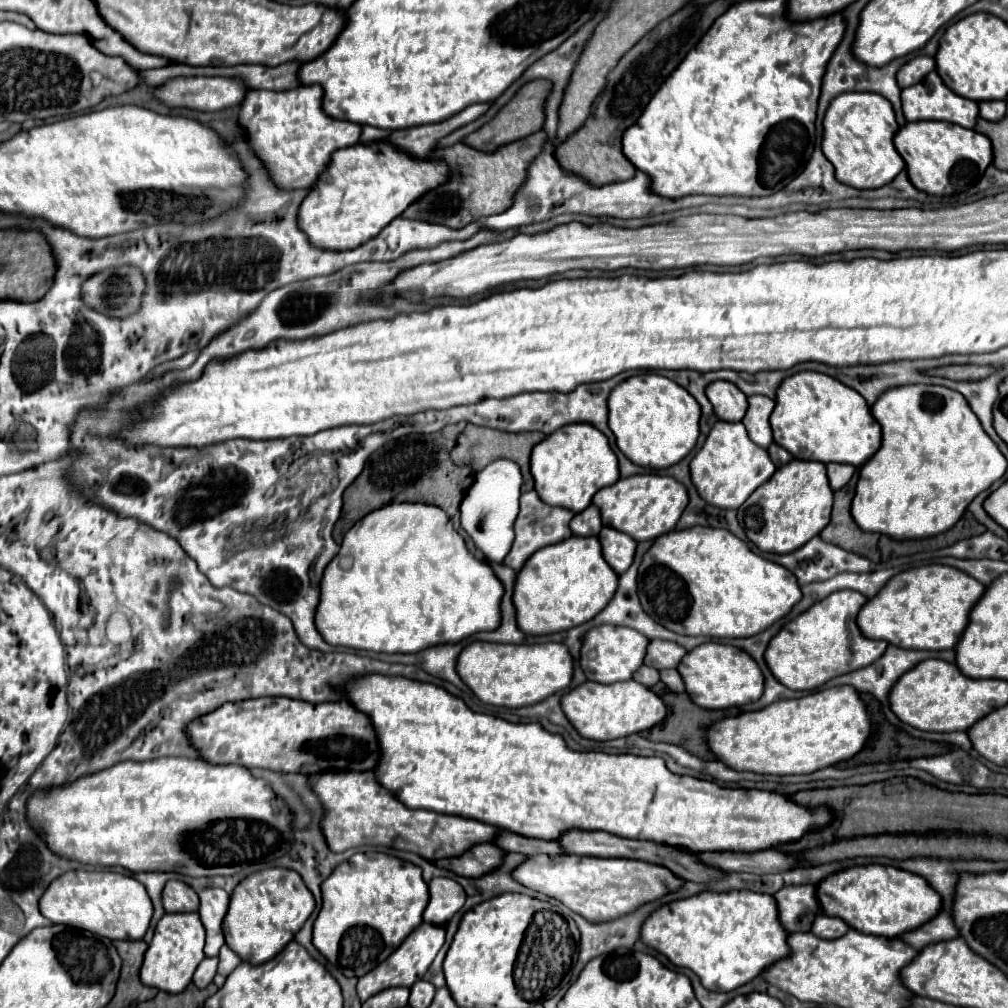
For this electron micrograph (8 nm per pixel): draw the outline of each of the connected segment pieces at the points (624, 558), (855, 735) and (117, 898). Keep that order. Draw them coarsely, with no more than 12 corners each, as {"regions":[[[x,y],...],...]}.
{"regions":[[[603,527],[603,557],[615,573],[627,571],[635,557],[635,539]],[[853,687],[717,721],[735,771],[807,775],[855,757],[871,715]],[[67,871],[43,893],[51,923],[143,939],[153,915],[137,879]]]}

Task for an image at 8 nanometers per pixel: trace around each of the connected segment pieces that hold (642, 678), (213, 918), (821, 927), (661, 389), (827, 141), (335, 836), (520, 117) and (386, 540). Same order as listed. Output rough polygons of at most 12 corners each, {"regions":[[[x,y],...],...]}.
{"regions":[[[641,667],[635,677],[645,687],[657,685],[659,671]],[[219,887],[199,893],[207,931],[205,955],[225,945],[221,923],[229,895]],[[817,915],[811,933],[837,939],[849,931],[839,917]],[[655,373],[609,395],[623,455],[667,469],[699,437],[699,403]],[[841,93],[823,121],[823,153],[855,189],[905,167],[891,103]],[[373,771],[309,775],[335,853],[385,845],[433,861],[499,831],[407,809]],[[529,81],[463,143],[491,153],[537,133],[549,81]],[[389,503],[321,579],[331,645],[417,653],[501,623],[441,507]]]}

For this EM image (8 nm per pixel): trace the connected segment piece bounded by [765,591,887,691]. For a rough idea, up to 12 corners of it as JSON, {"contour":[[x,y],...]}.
{"contour":[[835,591],[787,623],[765,661],[795,691],[871,665],[867,603]]}

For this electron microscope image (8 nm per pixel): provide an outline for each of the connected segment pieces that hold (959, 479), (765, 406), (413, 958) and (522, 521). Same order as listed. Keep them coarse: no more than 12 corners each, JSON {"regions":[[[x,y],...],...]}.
{"regions":[[[889,389],[851,515],[951,529],[1007,471],[957,391]],[[751,395],[743,425],[763,449],[773,443],[773,399]],[[421,923],[357,983],[359,999],[419,981],[445,943]],[[521,495],[503,563],[521,571],[539,549],[569,539],[575,513]]]}

